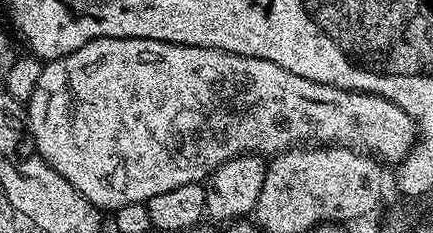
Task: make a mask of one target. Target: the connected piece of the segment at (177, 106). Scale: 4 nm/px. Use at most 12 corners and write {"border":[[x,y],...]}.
{"border":[[93,39],[34,152],[114,211],[304,143],[395,167],[415,121],[269,59]]}

